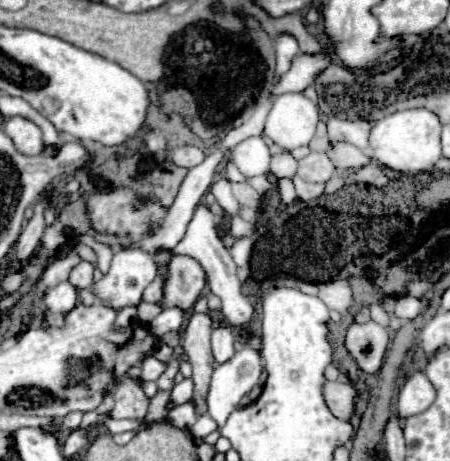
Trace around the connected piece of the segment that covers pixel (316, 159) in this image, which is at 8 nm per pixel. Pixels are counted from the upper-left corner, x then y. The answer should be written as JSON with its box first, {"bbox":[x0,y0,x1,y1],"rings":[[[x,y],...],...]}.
{"bbox":[298,152,328,182],"rings":[[[312,152],[298,162],[298,176],[306,182],[328,182],[328,156],[324,152]]]}

